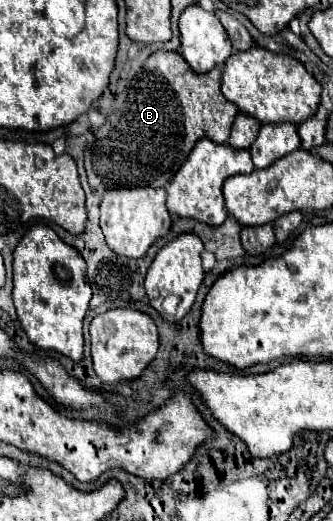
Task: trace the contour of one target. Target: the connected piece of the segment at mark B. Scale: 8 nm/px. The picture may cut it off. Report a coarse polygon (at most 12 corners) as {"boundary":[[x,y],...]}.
{"boundary":[[154,51],[84,147],[92,189],[166,189],[238,113]]}

